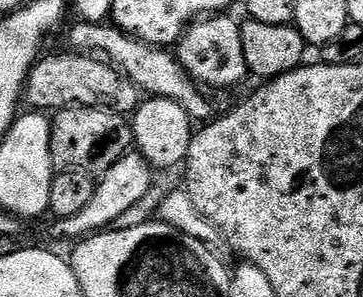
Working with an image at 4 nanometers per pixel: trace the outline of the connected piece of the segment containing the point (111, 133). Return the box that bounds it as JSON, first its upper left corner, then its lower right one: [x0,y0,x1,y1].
[51,105,134,175]

